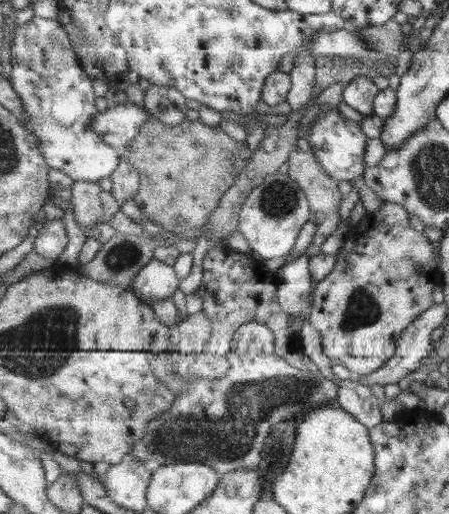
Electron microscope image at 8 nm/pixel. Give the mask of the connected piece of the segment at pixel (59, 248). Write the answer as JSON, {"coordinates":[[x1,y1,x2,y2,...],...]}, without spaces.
{"coordinates":[[59,219,46,221,35,237,34,250,42,257,57,261,58,257,66,251,68,235,66,227]]}

